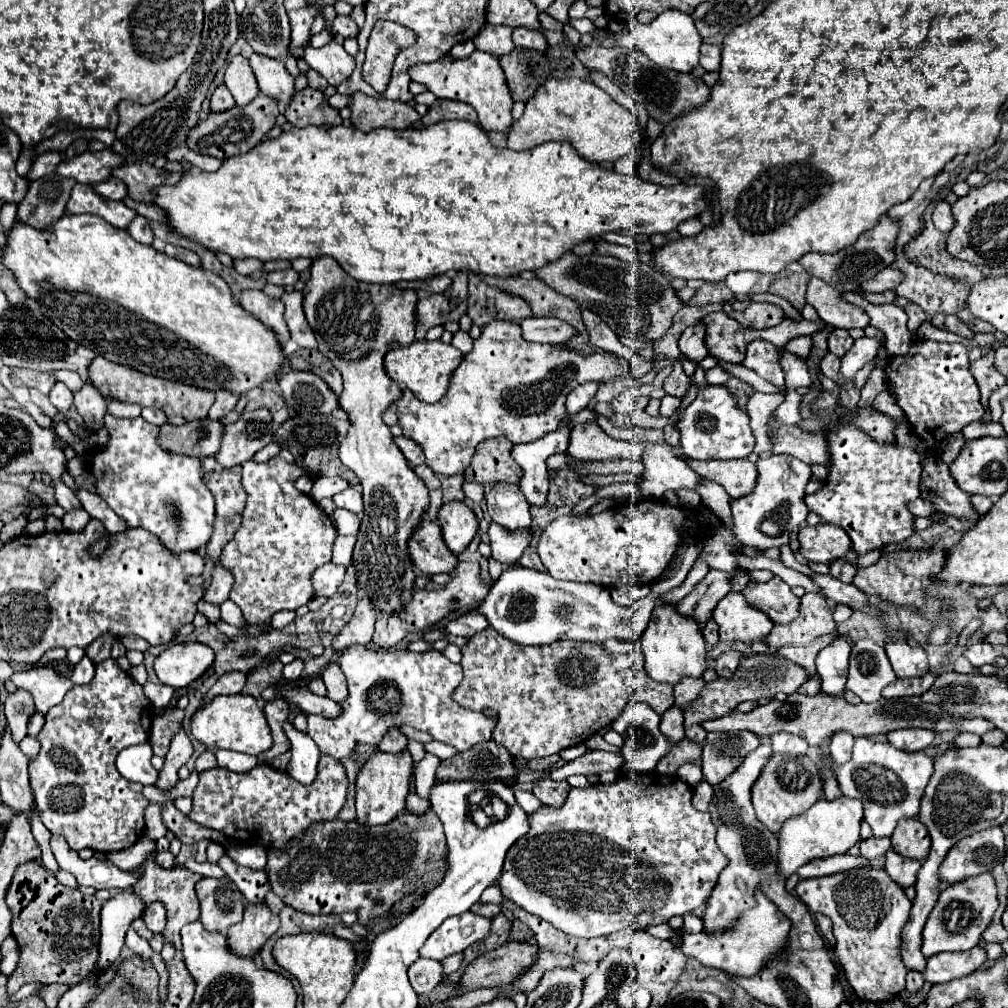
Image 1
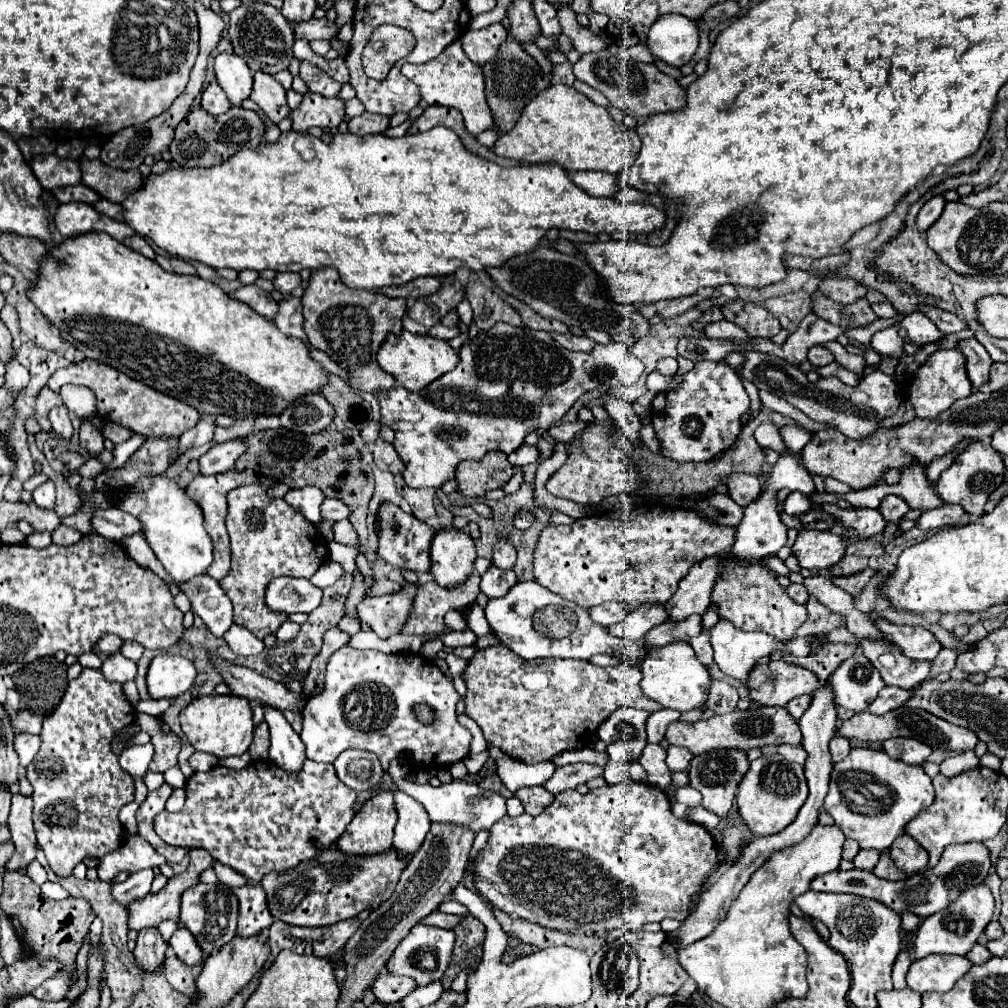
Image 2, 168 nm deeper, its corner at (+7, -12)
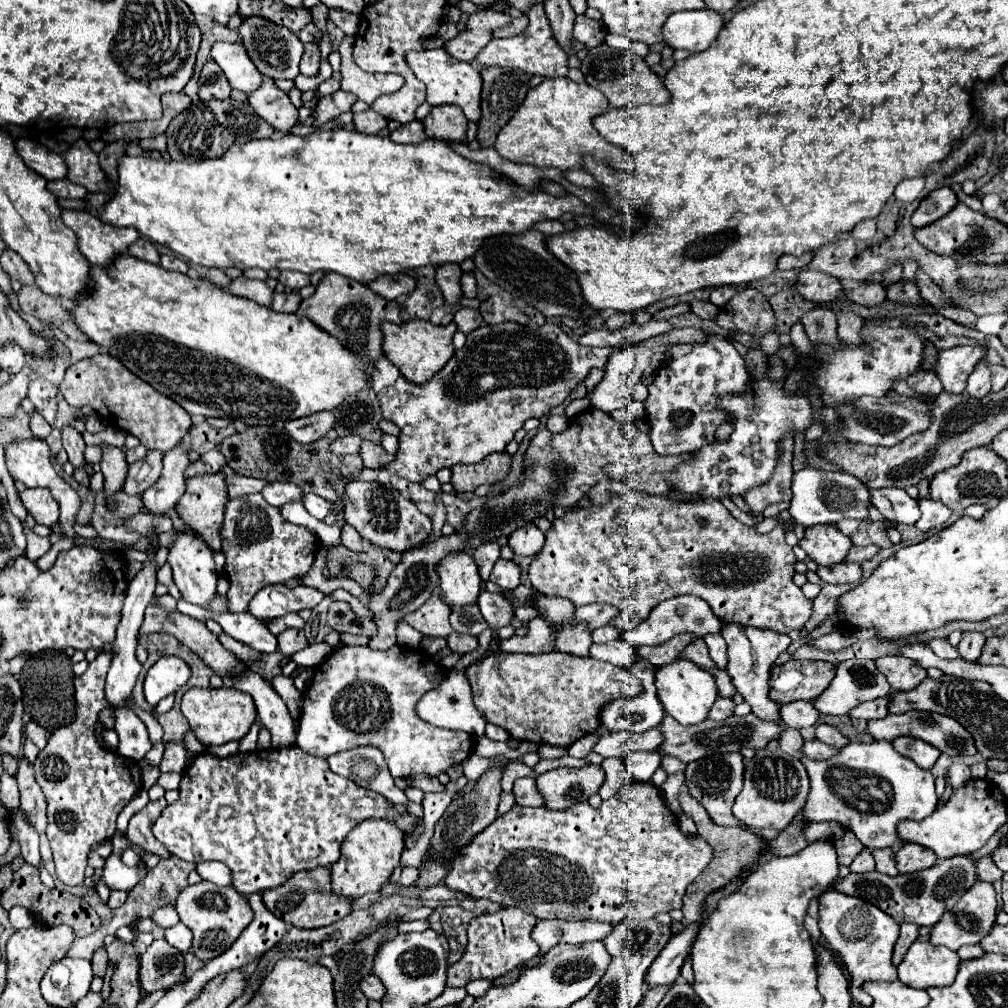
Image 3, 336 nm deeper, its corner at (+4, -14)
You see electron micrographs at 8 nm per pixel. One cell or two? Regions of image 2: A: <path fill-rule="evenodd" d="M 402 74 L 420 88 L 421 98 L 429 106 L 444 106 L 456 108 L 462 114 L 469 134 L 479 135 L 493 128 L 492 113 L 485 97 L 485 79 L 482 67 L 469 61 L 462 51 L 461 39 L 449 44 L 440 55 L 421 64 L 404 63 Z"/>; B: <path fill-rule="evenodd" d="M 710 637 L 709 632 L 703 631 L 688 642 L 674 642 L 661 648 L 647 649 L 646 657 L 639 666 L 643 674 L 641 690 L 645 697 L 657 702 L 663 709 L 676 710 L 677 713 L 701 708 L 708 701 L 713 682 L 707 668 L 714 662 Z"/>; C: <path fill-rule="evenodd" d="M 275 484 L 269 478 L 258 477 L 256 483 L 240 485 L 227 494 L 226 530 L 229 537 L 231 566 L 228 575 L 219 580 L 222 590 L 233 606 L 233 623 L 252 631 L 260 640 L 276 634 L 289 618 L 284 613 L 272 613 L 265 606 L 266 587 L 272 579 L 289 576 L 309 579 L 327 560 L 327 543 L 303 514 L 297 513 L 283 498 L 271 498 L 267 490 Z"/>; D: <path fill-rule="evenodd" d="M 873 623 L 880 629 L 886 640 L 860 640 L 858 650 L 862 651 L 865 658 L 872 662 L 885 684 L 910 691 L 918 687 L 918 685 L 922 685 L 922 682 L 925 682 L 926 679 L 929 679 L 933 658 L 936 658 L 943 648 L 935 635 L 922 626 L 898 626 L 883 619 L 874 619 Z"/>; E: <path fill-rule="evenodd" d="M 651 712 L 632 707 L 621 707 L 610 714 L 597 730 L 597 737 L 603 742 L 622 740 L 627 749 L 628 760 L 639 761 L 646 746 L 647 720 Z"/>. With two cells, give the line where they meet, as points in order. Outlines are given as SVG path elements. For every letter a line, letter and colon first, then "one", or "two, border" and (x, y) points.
A: one
B: two, border (688, 642), (694, 655), (706, 667)
C: one
D: two, border (886, 640), (894, 643), (909, 657), (930, 659), (932, 661)
E: one

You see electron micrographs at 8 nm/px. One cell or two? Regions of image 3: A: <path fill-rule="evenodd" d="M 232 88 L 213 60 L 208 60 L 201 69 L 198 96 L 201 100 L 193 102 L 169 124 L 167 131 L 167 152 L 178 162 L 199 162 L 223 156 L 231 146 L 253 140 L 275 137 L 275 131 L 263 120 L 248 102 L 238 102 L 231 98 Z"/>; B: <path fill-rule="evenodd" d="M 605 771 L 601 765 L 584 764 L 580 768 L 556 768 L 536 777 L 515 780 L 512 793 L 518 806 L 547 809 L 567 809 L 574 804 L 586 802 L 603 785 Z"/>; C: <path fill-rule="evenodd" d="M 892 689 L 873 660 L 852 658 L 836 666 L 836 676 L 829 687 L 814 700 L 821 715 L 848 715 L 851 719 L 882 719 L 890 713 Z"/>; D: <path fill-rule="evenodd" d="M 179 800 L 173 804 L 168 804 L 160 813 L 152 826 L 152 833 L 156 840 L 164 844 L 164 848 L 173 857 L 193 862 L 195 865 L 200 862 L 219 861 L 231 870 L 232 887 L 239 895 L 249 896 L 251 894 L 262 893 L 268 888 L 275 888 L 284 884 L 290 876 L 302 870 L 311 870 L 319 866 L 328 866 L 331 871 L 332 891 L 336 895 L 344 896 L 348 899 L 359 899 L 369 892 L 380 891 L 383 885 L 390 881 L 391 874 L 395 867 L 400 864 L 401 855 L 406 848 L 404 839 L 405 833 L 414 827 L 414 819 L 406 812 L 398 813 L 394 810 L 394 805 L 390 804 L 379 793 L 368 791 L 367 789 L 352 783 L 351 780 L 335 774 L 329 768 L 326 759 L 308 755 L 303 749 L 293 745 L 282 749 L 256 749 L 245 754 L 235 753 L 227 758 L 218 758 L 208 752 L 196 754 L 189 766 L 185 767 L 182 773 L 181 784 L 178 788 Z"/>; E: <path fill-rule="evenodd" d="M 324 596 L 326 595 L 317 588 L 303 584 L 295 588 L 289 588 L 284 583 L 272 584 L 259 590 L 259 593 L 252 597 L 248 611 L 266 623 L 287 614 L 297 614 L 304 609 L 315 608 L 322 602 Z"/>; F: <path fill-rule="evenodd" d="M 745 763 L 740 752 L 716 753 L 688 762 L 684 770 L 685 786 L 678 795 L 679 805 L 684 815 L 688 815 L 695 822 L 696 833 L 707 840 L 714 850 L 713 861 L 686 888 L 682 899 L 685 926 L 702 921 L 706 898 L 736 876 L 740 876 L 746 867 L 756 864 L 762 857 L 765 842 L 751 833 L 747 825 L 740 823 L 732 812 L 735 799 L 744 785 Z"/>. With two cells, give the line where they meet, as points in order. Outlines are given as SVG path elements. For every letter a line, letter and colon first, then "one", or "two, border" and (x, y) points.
A: two, border (230, 97), (215, 98), (201, 100)
B: two, border (536, 777), (535, 787), (545, 800), (544, 807)
C: two, border (891, 693), (889, 692), (880, 697), (859, 703), (848, 715)
D: two, border (404, 833), (390, 819), (364, 818), (346, 834), (339, 847), (339, 858), (330, 867)
E: one
F: two, border (684, 786), (716, 823), (748, 829)

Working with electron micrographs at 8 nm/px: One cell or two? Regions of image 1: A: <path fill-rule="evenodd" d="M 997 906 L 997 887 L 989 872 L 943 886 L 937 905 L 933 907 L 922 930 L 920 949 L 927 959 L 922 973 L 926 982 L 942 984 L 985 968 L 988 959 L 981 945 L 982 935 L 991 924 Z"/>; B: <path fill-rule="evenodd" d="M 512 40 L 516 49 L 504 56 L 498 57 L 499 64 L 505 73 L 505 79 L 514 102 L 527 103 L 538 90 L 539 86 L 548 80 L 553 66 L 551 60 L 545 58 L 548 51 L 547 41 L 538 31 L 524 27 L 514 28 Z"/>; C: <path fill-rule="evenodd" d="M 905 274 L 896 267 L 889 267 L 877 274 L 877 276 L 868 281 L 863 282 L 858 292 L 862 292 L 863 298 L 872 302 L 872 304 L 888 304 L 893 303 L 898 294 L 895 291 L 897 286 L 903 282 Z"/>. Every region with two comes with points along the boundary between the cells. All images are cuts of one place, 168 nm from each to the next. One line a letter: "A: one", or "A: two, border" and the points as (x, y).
A: two, border (980, 944), (963, 951), (939, 952), (927, 959)
B: two, border (516, 49), (532, 49), (544, 55)
C: two, border (894, 290), (878, 292), (862, 292)

